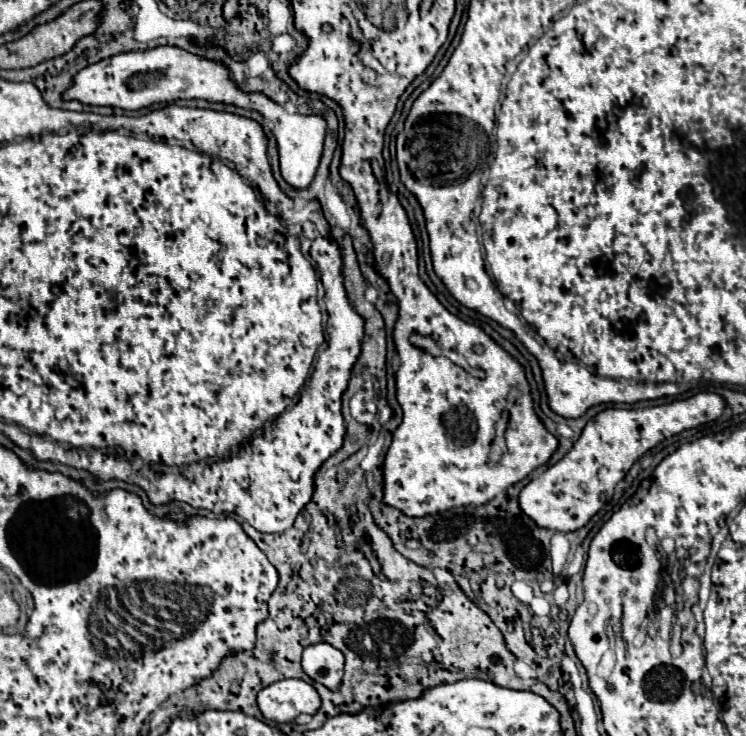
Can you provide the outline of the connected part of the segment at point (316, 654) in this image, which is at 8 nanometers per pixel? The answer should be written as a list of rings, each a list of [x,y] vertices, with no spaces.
[[[318,642],[304,648],[302,668],[314,682],[336,690],[344,674],[344,654],[328,642]]]

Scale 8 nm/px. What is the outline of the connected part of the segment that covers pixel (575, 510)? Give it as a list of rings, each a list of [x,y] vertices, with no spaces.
[[[700,392],[692,398],[652,408],[606,408],[584,426],[572,450],[560,462],[522,488],[520,508],[542,528],[558,532],[578,530],[612,498],[614,486],[642,454],[662,442],[662,438],[716,420],[724,408],[724,398],[714,392]]]

